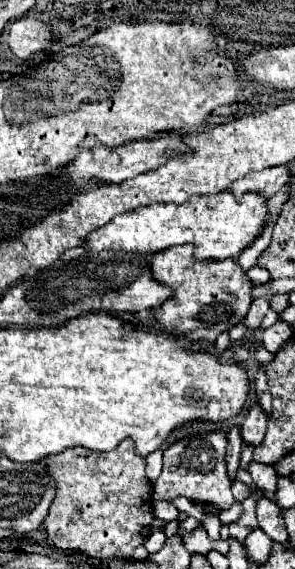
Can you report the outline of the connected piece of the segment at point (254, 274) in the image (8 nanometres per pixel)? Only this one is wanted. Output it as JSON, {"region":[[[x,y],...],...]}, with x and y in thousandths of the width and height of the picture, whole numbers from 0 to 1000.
{"region":[[[878,466],[851,469],[851,473],[837,476],[837,483],[844,483],[844,490],[851,490],[864,501],[878,501],[878,497],[905,497],[905,494],[912,494],[912,476],[892,473],[892,469],[878,469]]]}

